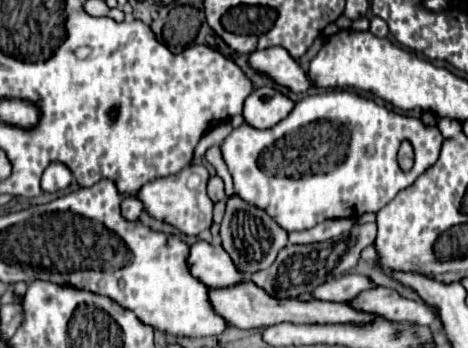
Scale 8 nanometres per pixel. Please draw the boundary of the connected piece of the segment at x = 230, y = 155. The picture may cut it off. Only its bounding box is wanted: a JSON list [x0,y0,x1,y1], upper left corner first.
[221,90,443,232]

